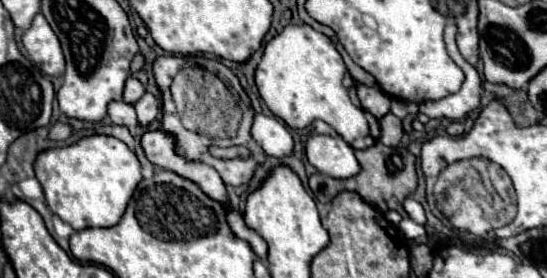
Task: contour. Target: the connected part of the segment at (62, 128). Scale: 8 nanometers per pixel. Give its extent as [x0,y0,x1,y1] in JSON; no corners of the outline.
[48,123,70,141]

